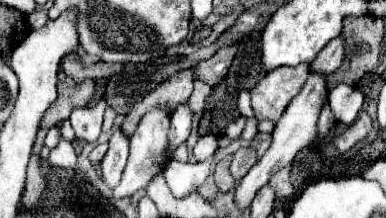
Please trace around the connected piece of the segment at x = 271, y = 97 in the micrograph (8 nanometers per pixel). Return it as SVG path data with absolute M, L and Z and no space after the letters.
M309 65L279 67L267 73L251 89L251 105L255 117L277 123L279 117L283 115L283 109L305 85L307 73L309 73Z

